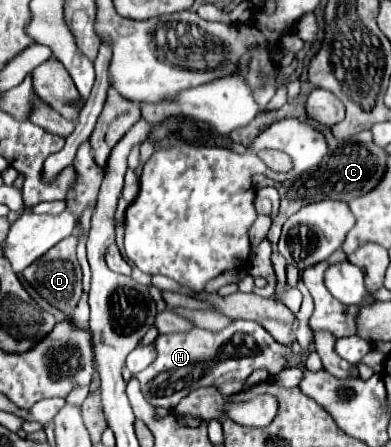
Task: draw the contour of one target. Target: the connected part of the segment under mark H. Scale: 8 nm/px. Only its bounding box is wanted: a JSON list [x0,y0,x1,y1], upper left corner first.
[136,321,296,409]

